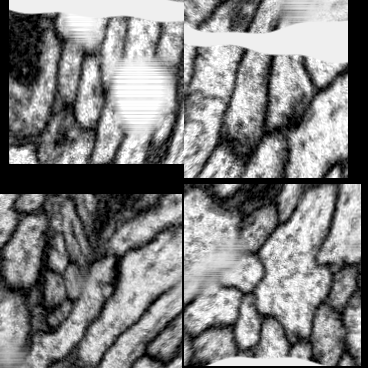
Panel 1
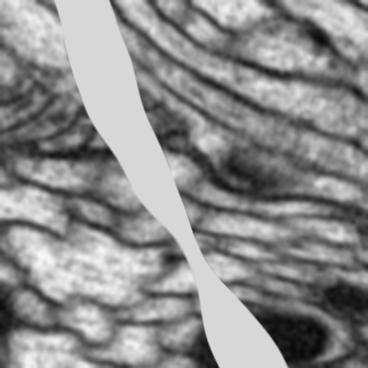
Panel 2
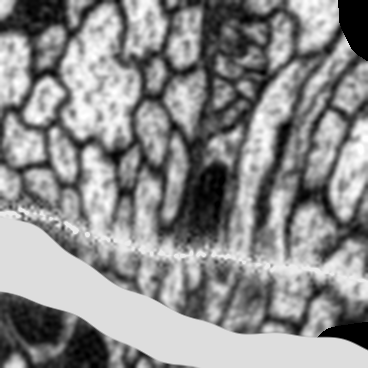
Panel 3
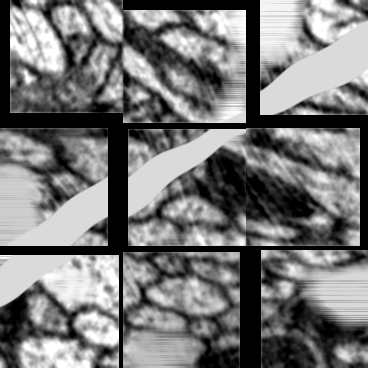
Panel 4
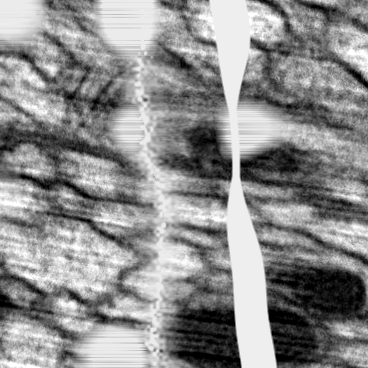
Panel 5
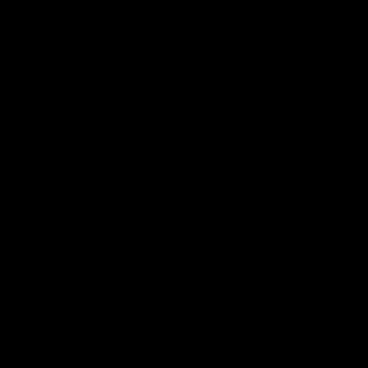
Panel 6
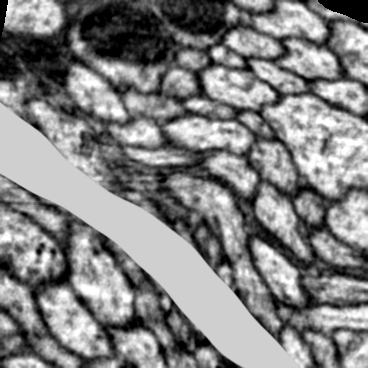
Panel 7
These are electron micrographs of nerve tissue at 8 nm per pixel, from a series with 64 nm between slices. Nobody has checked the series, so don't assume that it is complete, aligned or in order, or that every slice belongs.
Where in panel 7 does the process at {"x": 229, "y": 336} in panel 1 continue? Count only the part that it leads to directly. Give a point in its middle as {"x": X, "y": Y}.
{"x": 246, "y": 41}

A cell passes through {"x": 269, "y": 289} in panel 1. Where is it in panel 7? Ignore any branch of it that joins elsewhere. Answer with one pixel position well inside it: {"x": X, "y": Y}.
{"x": 333, "y": 148}

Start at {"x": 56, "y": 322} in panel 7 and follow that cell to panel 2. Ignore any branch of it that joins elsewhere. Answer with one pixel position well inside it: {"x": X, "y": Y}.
{"x": 232, "y": 7}

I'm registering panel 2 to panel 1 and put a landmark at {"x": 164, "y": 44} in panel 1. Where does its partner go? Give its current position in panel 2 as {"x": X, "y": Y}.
{"x": 248, "y": 207}

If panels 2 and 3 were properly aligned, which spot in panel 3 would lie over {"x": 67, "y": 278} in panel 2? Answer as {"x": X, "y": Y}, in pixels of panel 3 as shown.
{"x": 81, "y": 79}

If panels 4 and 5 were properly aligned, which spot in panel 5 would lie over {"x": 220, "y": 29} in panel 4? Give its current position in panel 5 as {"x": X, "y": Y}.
{"x": 206, "y": 29}

